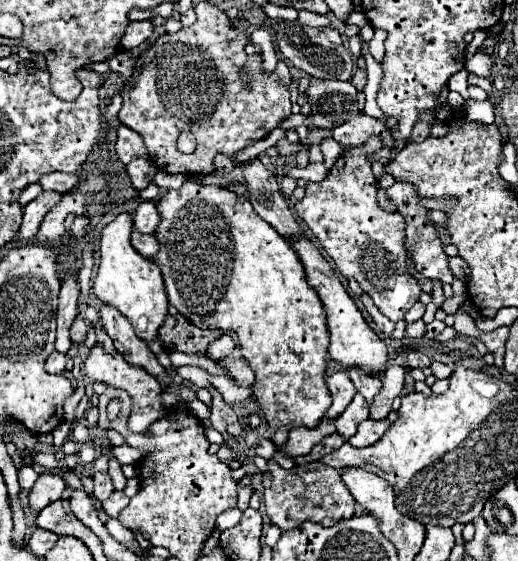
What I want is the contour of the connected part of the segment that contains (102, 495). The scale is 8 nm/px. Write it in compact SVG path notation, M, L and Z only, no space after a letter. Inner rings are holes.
M95 472L93 480L95 480L95 498L97 500L105 500L107 496L113 494L115 488L113 488L111 476L107 472Z

